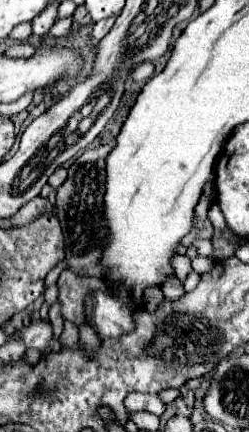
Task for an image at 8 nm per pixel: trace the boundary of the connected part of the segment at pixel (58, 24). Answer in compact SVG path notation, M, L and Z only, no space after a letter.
M63 17L59 21L55 21L55 25L49 29L49 35L51 37L61 37L61 35L67 35L71 29L71 17Z

